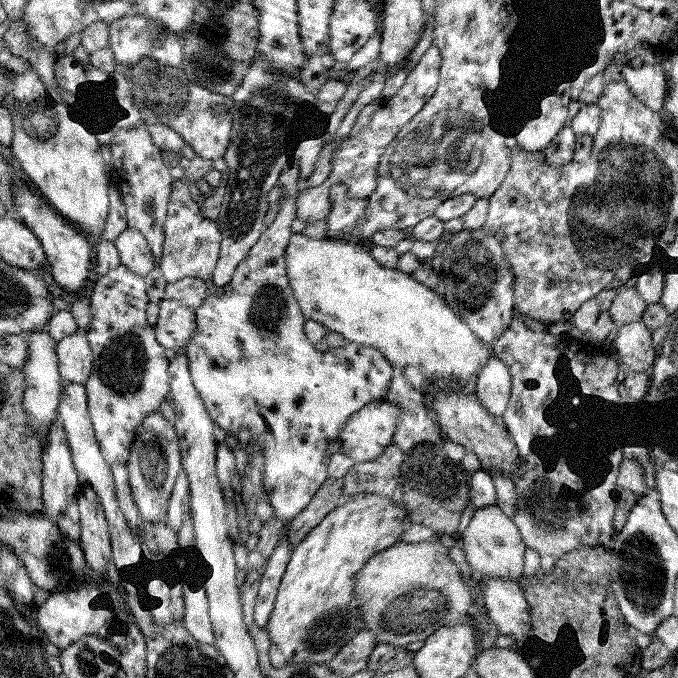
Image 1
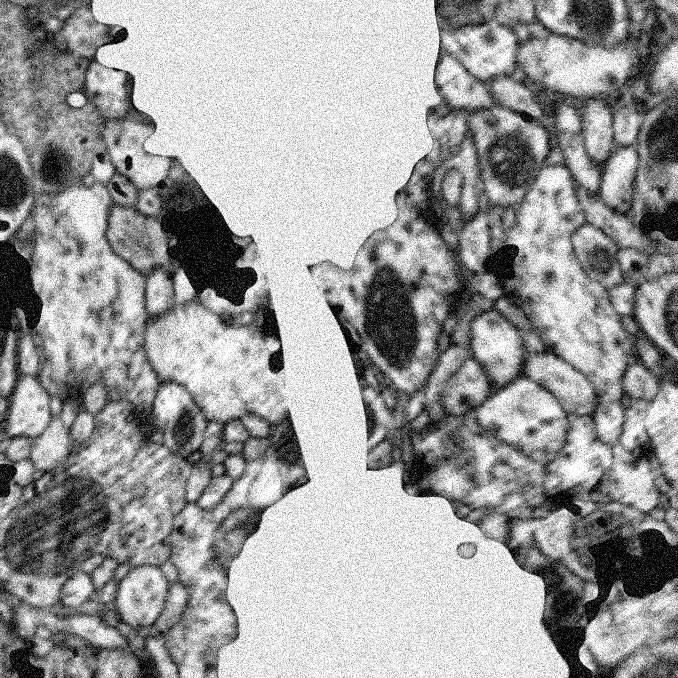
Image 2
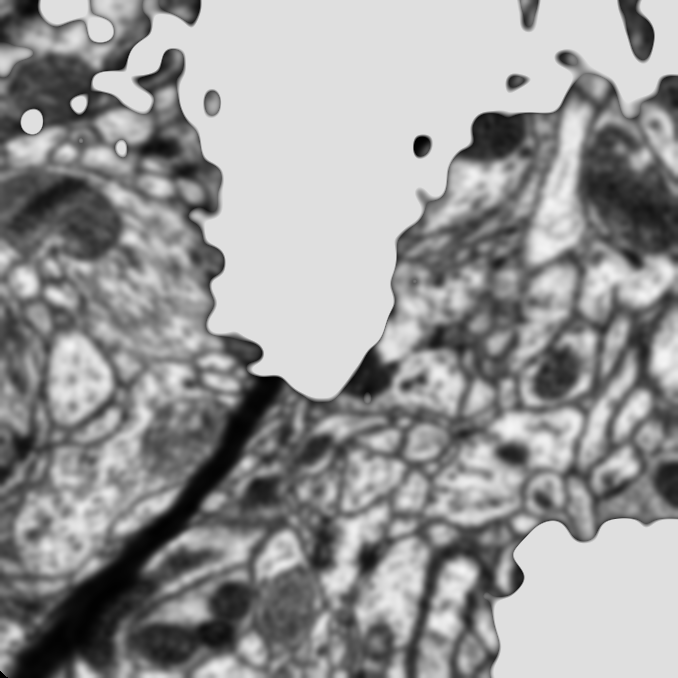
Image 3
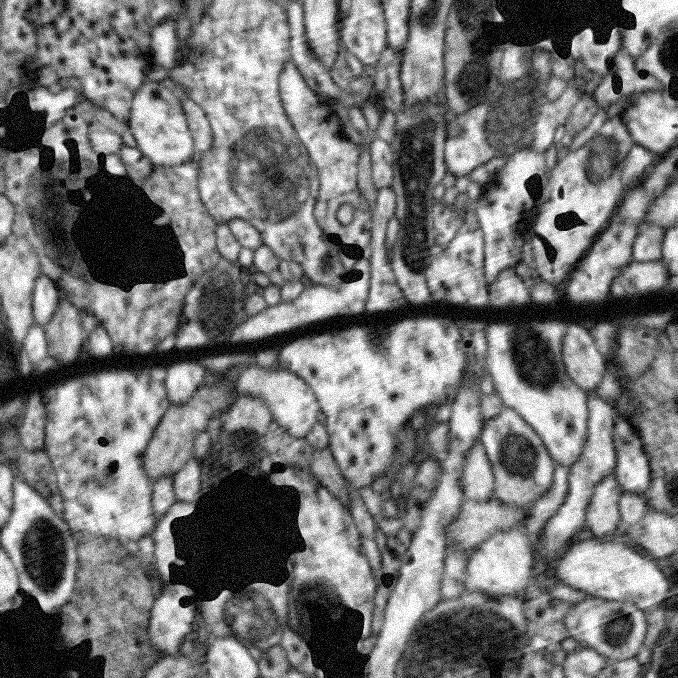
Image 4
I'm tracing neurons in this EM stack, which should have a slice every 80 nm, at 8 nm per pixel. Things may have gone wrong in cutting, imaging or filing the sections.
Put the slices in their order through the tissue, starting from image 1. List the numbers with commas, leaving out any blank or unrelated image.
1, 4, 3, 2

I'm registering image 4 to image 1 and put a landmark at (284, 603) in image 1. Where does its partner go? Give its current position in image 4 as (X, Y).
(355, 570)

